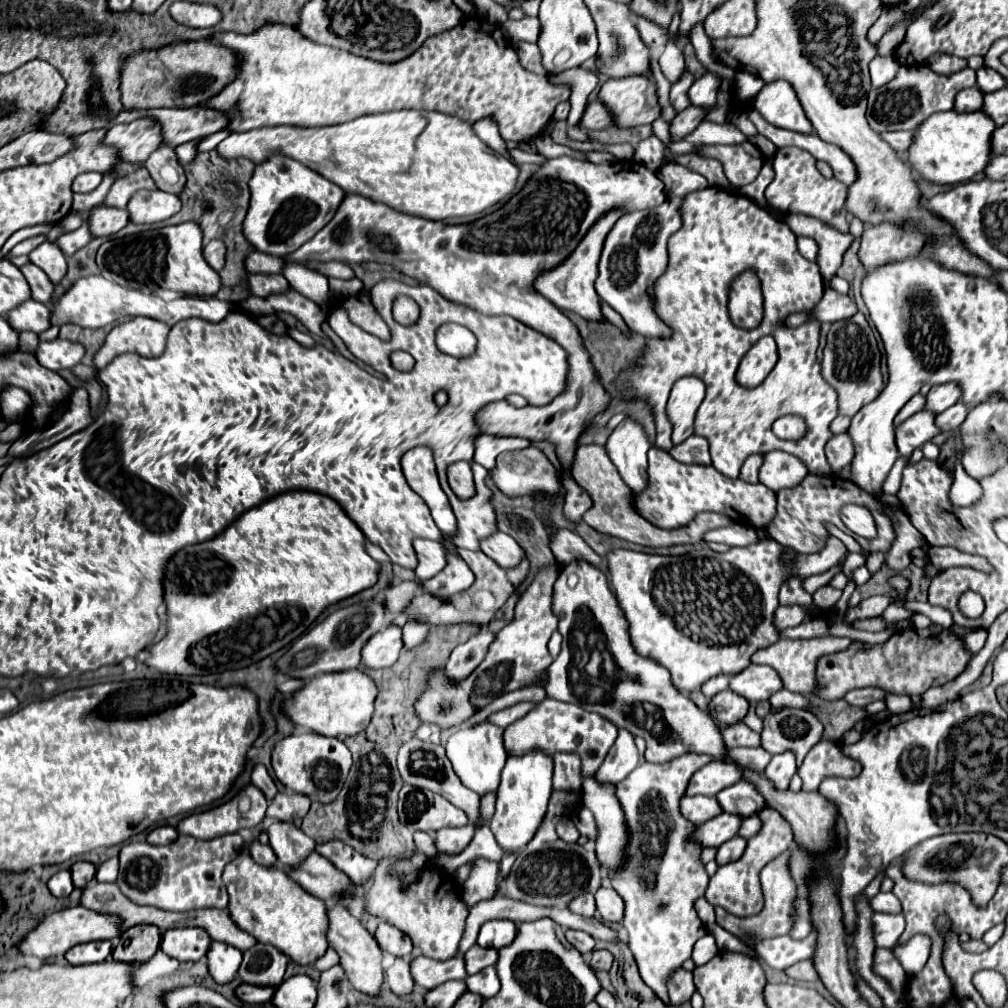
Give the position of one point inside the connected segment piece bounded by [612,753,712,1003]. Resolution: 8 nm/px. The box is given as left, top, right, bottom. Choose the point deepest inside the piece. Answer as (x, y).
(666, 877)

